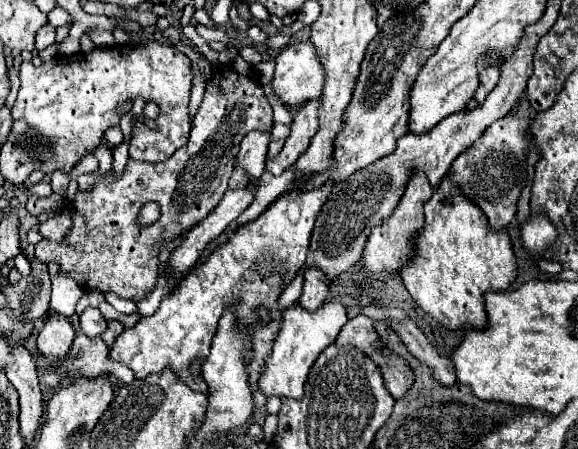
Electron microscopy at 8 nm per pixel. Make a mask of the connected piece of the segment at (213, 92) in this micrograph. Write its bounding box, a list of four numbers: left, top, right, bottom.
[38,56,272,302]

